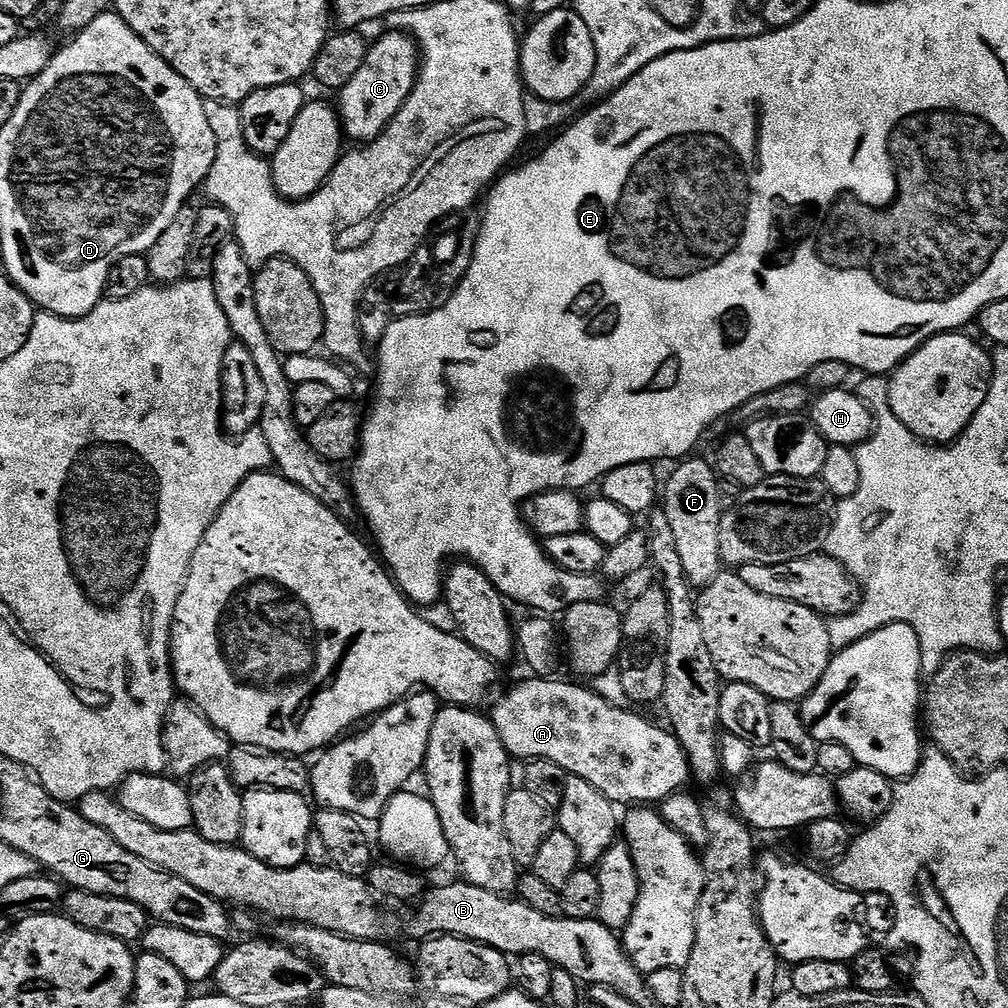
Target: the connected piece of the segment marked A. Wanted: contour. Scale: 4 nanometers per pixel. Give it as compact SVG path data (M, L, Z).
M528 678L525 684L520 684L517 688L512 688L490 711L490 719L494 730L498 730L498 738L502 738L502 746L508 751L509 757L520 759L520 762L531 762L533 760L549 760L558 766L562 766L562 770L568 776L577 776L586 782L590 782L590 786L594 786L594 790L602 790L602 794L606 794L606 798L610 798L612 803L617 806L656 806L660 801L665 800L672 792L679 792L685 787L684 784L690 780L690 769L688 767L688 755L682 750L682 746L671 731L659 728L656 724L651 724L648 720L643 720L636 712L627 712L627 707L612 704L606 698L602 698L591 687L583 688L580 684L567 684L564 680L556 680L557 678Z

